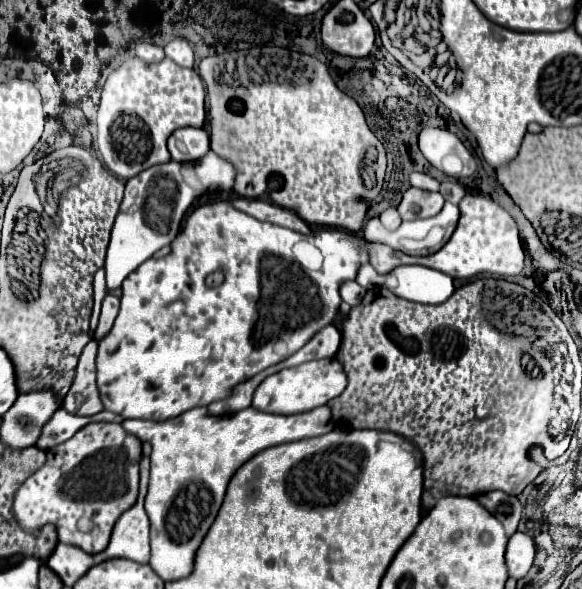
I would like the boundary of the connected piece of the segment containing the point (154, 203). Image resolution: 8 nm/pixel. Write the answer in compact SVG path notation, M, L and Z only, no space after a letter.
M213 150L195 164L179 164L179 162L167 162L157 164L135 178L131 178L125 186L125 198L121 202L119 214L115 218L113 230L111 230L111 242L107 248L105 258L105 280L107 288L119 288L121 282L131 274L139 264L143 264L147 258L151 258L157 250L171 244L175 236L179 234L179 222L183 220L185 212L193 204L197 196L201 196L205 190L231 190L235 182L235 168L219 158Z

